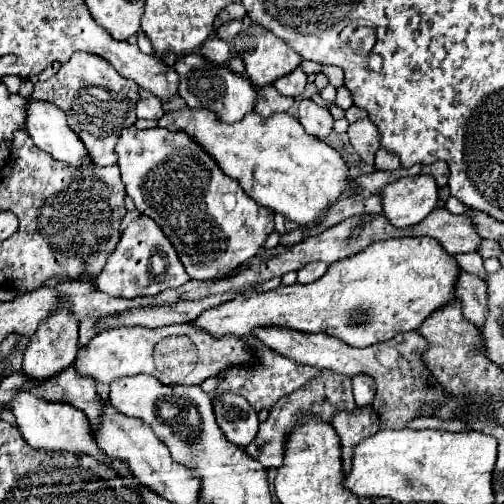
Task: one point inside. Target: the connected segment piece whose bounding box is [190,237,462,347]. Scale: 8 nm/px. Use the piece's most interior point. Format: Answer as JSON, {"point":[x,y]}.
{"point":[392,286]}

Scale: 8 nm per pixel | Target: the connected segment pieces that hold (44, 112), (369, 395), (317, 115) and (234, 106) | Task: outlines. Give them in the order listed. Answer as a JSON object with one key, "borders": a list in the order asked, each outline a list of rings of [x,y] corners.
{"borders":[[[[30,101],[26,129],[32,141],[58,161],[76,167],[82,167],[92,161],[88,151],[84,149],[84,143],[66,125],[64,113],[52,103]]],[[[354,375],[352,389],[354,389],[354,401],[358,407],[370,405],[376,395],[376,383],[372,381],[370,375]]],[[[310,99],[300,101],[300,125],[304,127],[306,133],[318,139],[324,139],[332,131],[332,123],[334,123],[334,117],[330,115],[328,109],[316,105]]],[[[190,53],[190,55],[178,57],[174,63],[174,69],[180,75],[178,95],[188,103],[188,107],[210,109],[212,113],[216,113],[218,121],[224,121],[224,123],[236,123],[254,111],[256,89],[248,77],[236,75],[222,65],[212,65],[200,53]]]]}

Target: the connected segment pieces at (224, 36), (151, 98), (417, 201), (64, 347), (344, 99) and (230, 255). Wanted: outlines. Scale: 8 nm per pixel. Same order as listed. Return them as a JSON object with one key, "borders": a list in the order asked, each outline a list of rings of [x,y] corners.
{"borders":[[[[230,21],[230,23],[224,23],[222,27],[216,29],[216,37],[222,39],[222,41],[232,41],[232,39],[238,35],[240,27],[242,27],[242,21]]],[[[140,91],[140,101],[136,103],[136,111],[138,119],[160,119],[164,115],[160,99],[146,91]]],[[[432,175],[404,177],[382,187],[382,213],[394,227],[412,227],[438,203],[438,187]]],[[[62,307],[56,313],[52,313],[52,317],[44,321],[40,329],[32,335],[28,351],[24,353],[24,375],[32,381],[48,381],[74,363],[76,349],[78,349],[78,321],[66,307]]],[[[344,85],[336,89],[336,101],[334,101],[334,105],[342,107],[344,111],[346,111],[348,107],[352,107],[352,97],[350,97],[350,93],[348,93],[348,89],[346,89]]],[[[128,127],[120,135],[116,143],[118,153],[118,167],[122,173],[122,181],[126,185],[126,193],[132,197],[136,209],[154,219],[160,229],[166,233],[170,243],[176,247],[178,257],[190,275],[190,279],[216,279],[232,269],[236,269],[240,263],[256,257],[268,239],[268,235],[274,231],[274,213],[268,207],[258,205],[252,201],[244,189],[240,189],[240,183],[232,177],[228,177],[220,165],[184,131],[168,131],[162,127],[154,129],[134,129]]]]}

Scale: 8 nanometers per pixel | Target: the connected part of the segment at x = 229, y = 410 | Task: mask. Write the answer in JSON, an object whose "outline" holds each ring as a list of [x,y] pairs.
{"outline":[[[228,393],[218,401],[214,399],[214,411],[218,425],[228,441],[244,447],[256,437],[260,423],[254,409],[248,405],[244,397]]]}

